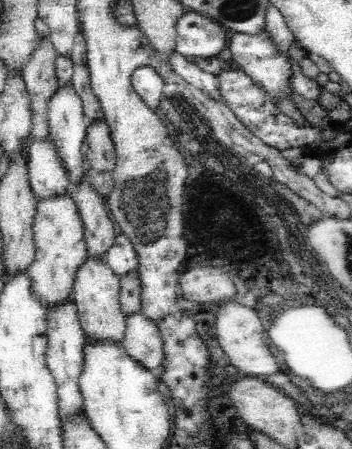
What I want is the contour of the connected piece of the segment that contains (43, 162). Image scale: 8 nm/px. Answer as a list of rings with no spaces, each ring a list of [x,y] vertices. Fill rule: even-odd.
[[[52,137],[32,138],[28,146],[28,170],[31,191],[39,203],[57,199],[67,192],[70,185],[68,169],[58,157],[58,147]]]

